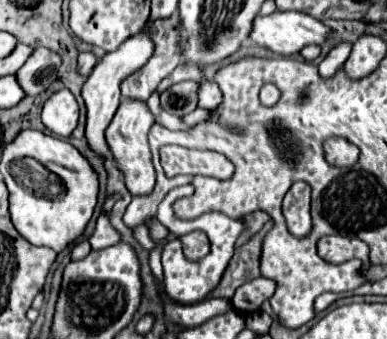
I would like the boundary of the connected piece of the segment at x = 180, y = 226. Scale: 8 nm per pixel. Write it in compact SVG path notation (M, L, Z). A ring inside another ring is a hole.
M176 187L172 189L162 202L158 206L158 220L170 228L170 232L176 236L162 252L162 266L164 266L164 286L166 286L166 292L168 296L172 296L172 299L178 300L178 302L202 302L206 300L206 296L220 284L220 278L232 258L232 252L234 252L234 242L238 238L238 234L242 232L242 222L240 220L232 220L228 216L222 216L220 212L210 212L206 216L200 216L200 218L194 218L194 220L180 220L174 216L172 212L172 202L180 198L188 196L190 188ZM192 230L204 230L210 238L210 244L212 244L212 250L206 258L202 258L200 262L190 262L184 258L182 254L182 242L180 238L186 236L188 232Z

